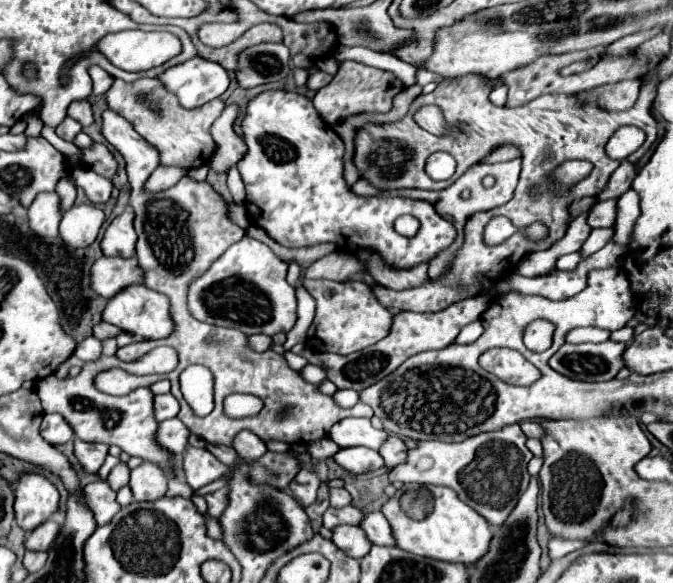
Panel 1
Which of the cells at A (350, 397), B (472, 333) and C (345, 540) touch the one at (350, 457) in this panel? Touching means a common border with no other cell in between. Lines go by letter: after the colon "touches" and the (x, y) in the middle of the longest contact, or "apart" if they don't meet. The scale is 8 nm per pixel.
A: apart
B: apart
C: apart

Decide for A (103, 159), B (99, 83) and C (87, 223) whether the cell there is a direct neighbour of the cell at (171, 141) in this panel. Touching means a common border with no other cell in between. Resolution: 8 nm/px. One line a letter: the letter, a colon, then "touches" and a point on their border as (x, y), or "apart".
A: apart
B: touches (109, 86)
C: apart

